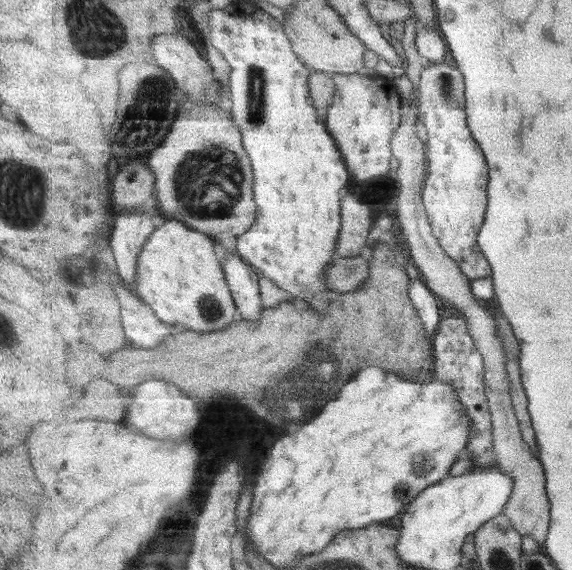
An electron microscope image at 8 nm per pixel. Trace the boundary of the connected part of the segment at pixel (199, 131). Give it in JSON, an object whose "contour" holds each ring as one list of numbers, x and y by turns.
{"contour":[[200,105,190,111,182,111,164,143,145,160,156,176,157,207,165,219,180,219,190,223,189,226,195,231,216,239,222,234,234,237,245,235,257,222,258,204,254,193,252,163,244,151,240,127,234,123,230,111,224,111,219,106]]}

